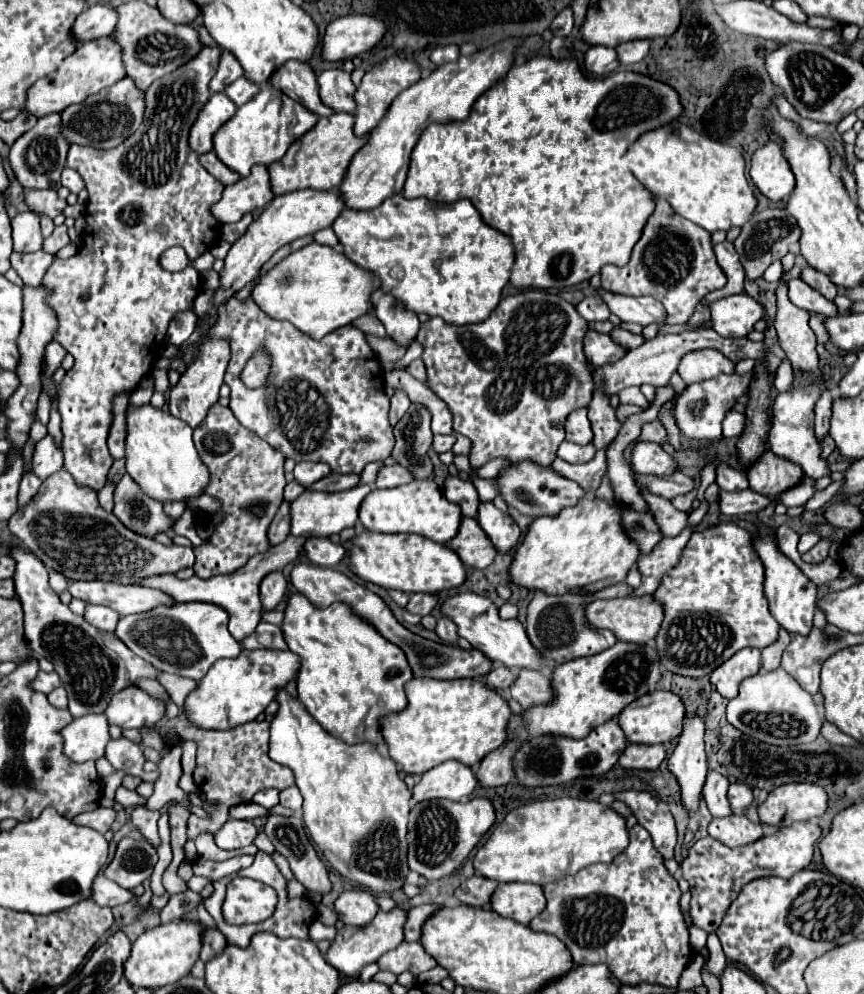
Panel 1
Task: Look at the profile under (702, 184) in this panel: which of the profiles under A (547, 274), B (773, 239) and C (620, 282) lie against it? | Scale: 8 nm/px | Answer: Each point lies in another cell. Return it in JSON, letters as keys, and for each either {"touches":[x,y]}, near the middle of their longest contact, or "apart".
{"A":{"touches":[632,143]},"B":{"touches":[748,221]},"C":{"touches":[680,214]}}

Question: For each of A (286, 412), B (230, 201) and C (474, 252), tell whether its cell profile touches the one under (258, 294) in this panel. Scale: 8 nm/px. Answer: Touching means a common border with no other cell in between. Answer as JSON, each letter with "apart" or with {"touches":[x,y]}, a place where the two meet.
{"A":{"touches":[292,323]},"B":"apart","C":{"touches":[357,264]}}

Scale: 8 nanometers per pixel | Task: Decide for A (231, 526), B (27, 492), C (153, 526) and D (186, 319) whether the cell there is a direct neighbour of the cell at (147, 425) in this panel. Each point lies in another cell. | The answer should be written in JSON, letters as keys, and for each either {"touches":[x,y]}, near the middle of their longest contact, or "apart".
{"A":{"touches":[200,460]},"B":"apart","C":{"touches":[142,489]},"D":"apart"}

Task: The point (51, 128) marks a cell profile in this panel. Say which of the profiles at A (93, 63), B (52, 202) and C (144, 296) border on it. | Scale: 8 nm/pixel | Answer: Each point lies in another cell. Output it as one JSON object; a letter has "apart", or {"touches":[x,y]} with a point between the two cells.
{"A":{"touches":[49,114]},"B":{"touches":[40,189]},"C":{"touches":[66,155]}}

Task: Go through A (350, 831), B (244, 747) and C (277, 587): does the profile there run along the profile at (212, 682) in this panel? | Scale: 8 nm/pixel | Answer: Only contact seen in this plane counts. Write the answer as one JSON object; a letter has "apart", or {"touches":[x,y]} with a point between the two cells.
{"A":{"touches":[277,690]},"B":{"touches":[214,729]},"C":"apart"}

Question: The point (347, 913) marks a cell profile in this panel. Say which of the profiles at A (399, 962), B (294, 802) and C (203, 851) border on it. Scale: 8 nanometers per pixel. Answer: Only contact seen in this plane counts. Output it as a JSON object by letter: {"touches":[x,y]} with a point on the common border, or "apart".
{"A":"apart","B":"apart","C":"apart"}

